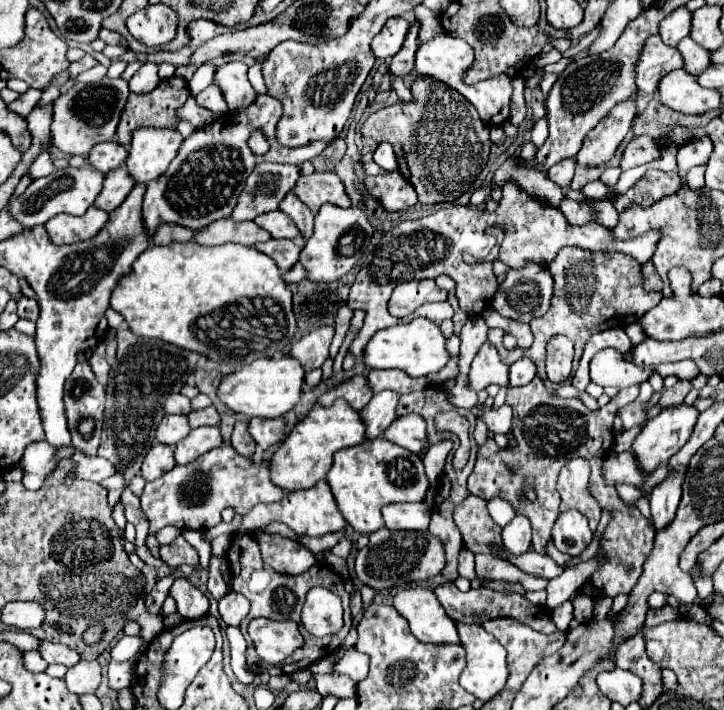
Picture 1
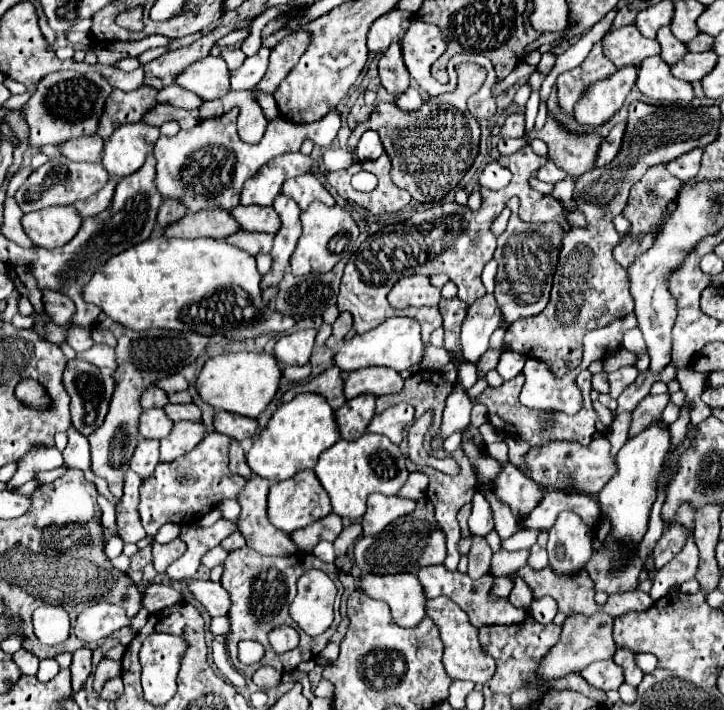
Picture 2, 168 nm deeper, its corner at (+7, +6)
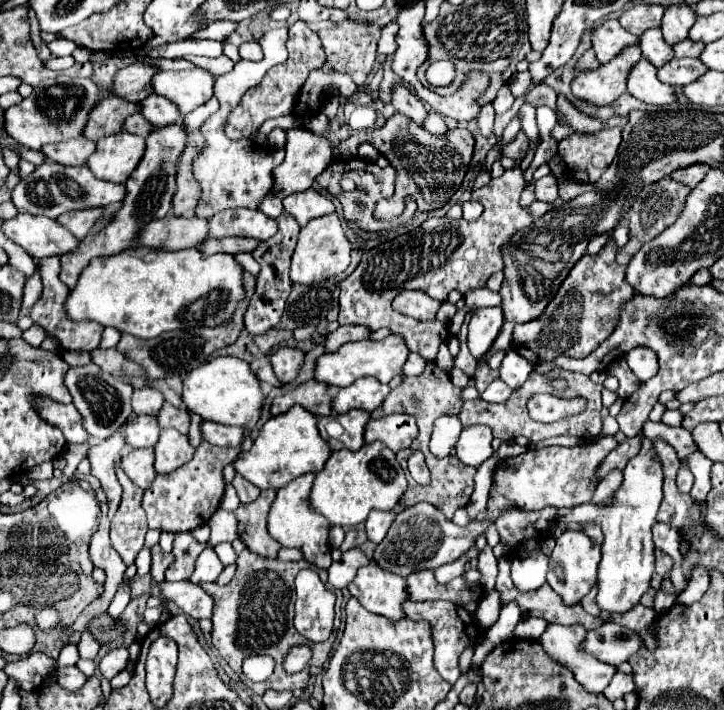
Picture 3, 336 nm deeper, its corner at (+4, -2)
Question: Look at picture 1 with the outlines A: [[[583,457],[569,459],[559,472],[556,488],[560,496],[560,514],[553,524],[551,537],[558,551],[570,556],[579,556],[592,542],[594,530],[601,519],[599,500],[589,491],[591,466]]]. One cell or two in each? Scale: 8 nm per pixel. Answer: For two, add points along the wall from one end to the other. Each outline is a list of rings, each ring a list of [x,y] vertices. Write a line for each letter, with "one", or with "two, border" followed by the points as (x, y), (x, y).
A: two, border (561, 511), (567, 507), (576, 508), (587, 519), (588, 526), (593, 530)

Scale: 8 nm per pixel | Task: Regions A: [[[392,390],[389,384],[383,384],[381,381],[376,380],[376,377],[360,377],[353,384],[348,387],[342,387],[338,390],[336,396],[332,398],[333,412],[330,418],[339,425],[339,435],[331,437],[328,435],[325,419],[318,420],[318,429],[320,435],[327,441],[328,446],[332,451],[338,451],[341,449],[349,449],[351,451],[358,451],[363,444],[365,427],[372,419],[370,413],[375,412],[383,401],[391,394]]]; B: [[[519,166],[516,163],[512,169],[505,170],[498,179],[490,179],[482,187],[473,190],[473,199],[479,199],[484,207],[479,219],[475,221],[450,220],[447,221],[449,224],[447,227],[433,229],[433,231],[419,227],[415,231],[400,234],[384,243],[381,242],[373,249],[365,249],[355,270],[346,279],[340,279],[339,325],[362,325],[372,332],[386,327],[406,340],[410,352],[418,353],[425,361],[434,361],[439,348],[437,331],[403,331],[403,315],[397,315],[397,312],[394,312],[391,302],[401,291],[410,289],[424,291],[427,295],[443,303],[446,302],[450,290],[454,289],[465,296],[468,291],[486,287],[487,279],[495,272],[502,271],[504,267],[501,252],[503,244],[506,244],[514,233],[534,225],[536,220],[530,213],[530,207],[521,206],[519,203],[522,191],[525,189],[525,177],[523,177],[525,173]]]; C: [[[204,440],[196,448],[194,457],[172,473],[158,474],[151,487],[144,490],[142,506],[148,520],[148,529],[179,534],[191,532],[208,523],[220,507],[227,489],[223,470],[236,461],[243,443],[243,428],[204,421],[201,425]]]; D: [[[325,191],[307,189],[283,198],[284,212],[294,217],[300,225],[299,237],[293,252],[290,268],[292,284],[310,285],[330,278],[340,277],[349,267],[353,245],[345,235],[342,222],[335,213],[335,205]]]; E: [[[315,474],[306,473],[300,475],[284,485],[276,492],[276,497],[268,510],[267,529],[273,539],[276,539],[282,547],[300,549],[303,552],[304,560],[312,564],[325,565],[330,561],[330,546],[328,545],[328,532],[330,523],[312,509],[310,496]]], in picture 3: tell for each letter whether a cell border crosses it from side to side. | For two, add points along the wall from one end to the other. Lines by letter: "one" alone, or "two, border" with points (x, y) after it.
A: two, border (369, 413), (363, 409), (351, 408), (346, 412), (334, 414)
B: one
C: two, border (203, 440), (216, 446), (238, 446), (240, 448)
D: two, border (334, 212), (311, 218), (300, 228)
E: one

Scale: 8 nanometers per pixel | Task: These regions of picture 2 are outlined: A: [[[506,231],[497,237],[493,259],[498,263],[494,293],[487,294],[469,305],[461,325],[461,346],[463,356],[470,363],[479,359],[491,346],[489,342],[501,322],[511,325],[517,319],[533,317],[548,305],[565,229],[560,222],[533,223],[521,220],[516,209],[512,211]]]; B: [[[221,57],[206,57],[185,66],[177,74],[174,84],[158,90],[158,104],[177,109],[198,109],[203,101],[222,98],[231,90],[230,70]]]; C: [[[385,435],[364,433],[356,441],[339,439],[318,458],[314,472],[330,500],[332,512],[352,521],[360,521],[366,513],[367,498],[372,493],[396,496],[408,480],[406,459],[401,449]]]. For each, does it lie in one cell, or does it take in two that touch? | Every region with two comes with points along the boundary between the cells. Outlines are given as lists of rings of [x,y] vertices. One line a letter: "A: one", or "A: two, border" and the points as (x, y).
A: two, border (493, 294), (498, 308), (503, 321)
B: two, border (174, 84), (193, 92), (201, 100)
C: one

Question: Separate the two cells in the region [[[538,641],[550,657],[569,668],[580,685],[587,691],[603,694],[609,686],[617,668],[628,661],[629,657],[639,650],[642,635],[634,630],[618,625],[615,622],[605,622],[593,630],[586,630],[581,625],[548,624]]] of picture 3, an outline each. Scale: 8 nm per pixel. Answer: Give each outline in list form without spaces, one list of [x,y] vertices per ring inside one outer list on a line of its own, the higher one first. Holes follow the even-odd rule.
[[[612,621],[588,630],[582,649],[602,663],[619,667],[639,650],[642,641],[644,639],[638,632]]]
[[[548,624],[538,641],[543,645],[543,649],[550,654],[550,657],[558,660],[560,664],[568,667],[573,672],[573,676],[575,676],[580,685],[583,685],[583,688],[591,693],[603,694],[605,688],[611,683],[613,674],[618,670],[616,667],[612,667],[608,663],[602,663],[602,661],[598,661],[593,655],[583,651],[582,642],[587,632],[588,630],[585,627],[578,624],[568,626],[566,624]]]

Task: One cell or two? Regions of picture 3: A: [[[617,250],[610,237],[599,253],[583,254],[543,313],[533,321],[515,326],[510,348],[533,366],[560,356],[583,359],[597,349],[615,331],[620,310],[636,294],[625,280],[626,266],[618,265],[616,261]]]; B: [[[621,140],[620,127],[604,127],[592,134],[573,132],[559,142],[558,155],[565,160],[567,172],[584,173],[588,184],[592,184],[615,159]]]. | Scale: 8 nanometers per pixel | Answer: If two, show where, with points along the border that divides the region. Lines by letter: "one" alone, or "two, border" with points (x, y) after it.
A: one
B: one

